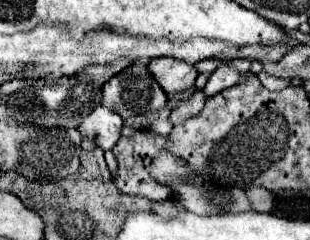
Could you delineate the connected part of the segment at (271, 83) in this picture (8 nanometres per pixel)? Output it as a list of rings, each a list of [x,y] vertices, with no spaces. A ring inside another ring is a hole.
[[[260,71],[260,73],[258,73],[258,79],[260,79],[260,83],[262,83],[266,89],[270,89],[270,91],[278,91],[278,89],[284,89],[286,85],[290,85],[288,79],[272,77],[272,75],[268,75],[266,71]]]

